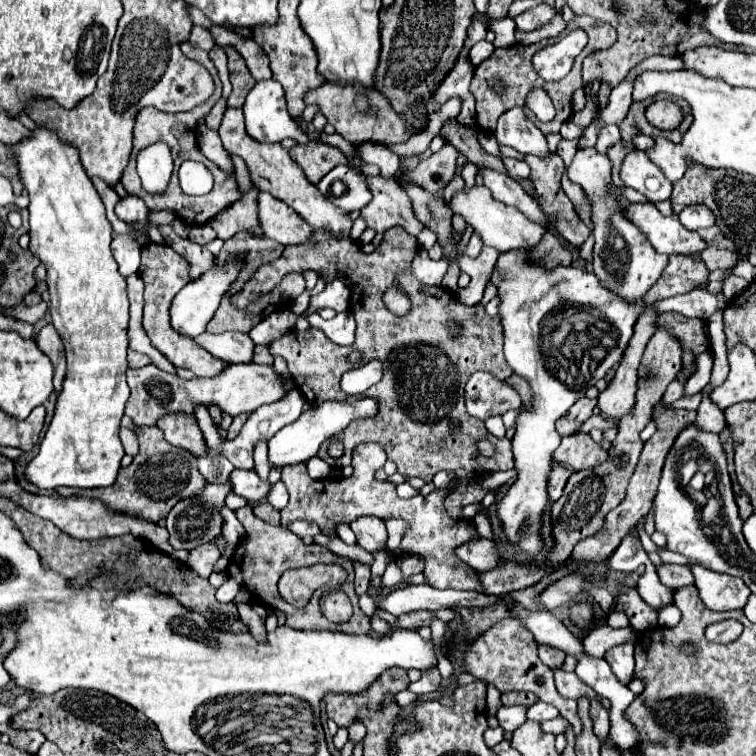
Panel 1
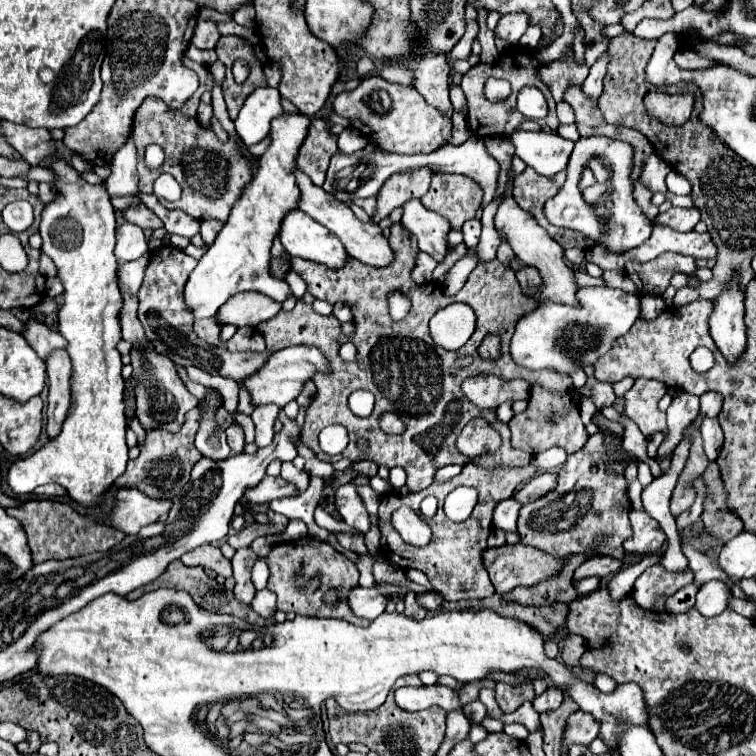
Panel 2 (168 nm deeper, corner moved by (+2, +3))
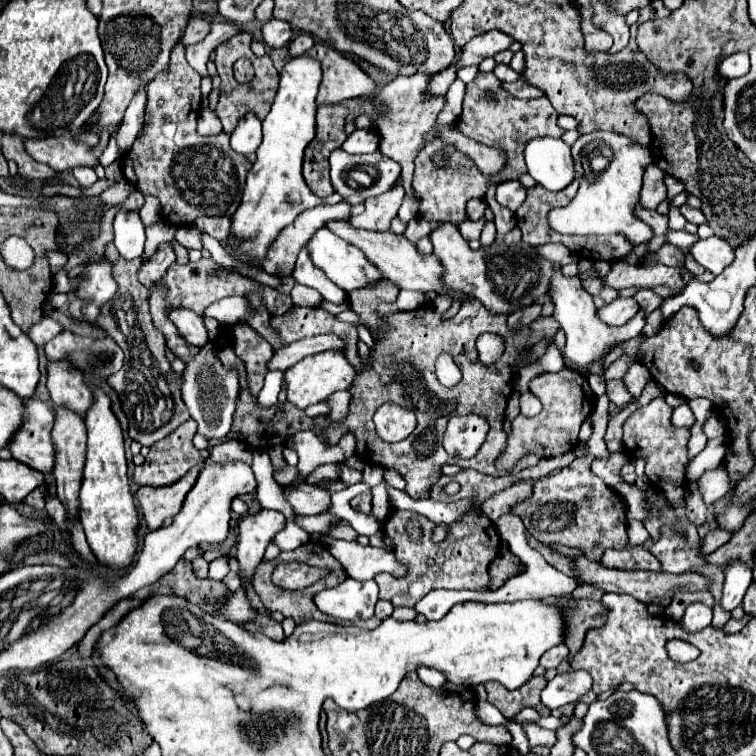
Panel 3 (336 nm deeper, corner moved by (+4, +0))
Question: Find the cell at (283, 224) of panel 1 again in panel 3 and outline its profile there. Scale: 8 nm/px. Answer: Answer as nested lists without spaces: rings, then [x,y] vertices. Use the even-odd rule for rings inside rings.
[[[318,229],[314,237],[308,241],[308,249],[310,249],[310,257],[314,265],[320,267],[326,273],[326,277],[332,283],[336,283],[340,289],[344,289],[346,293],[354,289],[364,289],[366,285],[376,285],[378,281],[384,281],[382,273],[368,261],[368,257],[358,247],[346,243],[344,239],[334,235],[330,229]]]

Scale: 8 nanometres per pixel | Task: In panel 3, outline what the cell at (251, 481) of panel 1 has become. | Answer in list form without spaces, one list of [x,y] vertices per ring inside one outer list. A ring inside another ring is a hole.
[[[308,483],[284,487],[284,497],[292,503],[296,515],[318,515],[332,507],[330,493]]]

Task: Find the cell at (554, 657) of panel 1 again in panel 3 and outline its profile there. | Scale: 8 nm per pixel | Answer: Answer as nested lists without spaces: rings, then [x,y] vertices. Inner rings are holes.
[[[562,643],[562,645],[556,645],[550,651],[546,651],[540,659],[540,665],[546,669],[552,669],[552,667],[558,667],[566,657],[568,657],[568,647]]]

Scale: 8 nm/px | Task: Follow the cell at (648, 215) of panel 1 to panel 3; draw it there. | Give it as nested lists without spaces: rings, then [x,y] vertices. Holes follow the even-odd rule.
[[[720,237],[700,239],[690,247],[690,253],[702,267],[706,267],[714,275],[720,275],[730,265],[730,261],[734,261],[734,249],[726,239]]]

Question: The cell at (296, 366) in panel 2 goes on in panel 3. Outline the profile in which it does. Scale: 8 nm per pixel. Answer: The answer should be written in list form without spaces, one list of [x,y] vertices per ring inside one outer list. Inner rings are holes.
[[[324,351],[318,355],[304,357],[296,365],[284,371],[284,379],[288,383],[288,401],[300,409],[306,409],[314,403],[326,401],[334,391],[350,389],[356,373],[354,367],[350,367],[350,361],[346,361],[346,355],[342,351]]]

